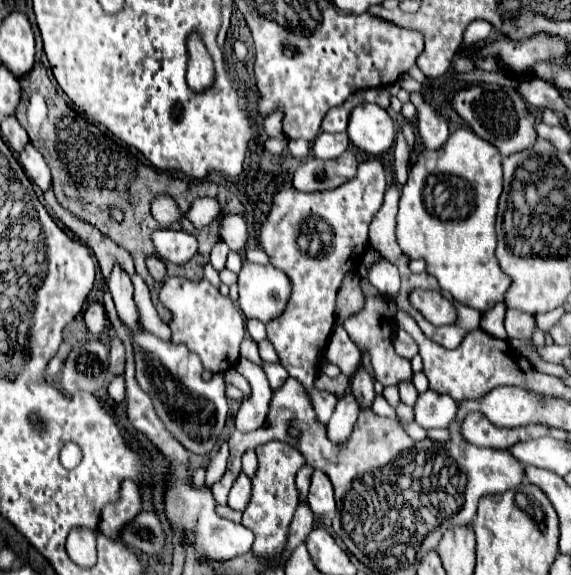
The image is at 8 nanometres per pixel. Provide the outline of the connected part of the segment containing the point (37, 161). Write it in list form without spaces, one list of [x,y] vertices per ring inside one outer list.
[[[32,142],[24,146],[24,152],[20,152],[18,162],[20,162],[20,166],[24,168],[26,176],[28,176],[42,192],[50,186],[50,170],[48,170],[48,166],[46,166],[46,160],[44,160],[44,156],[32,146]]]

